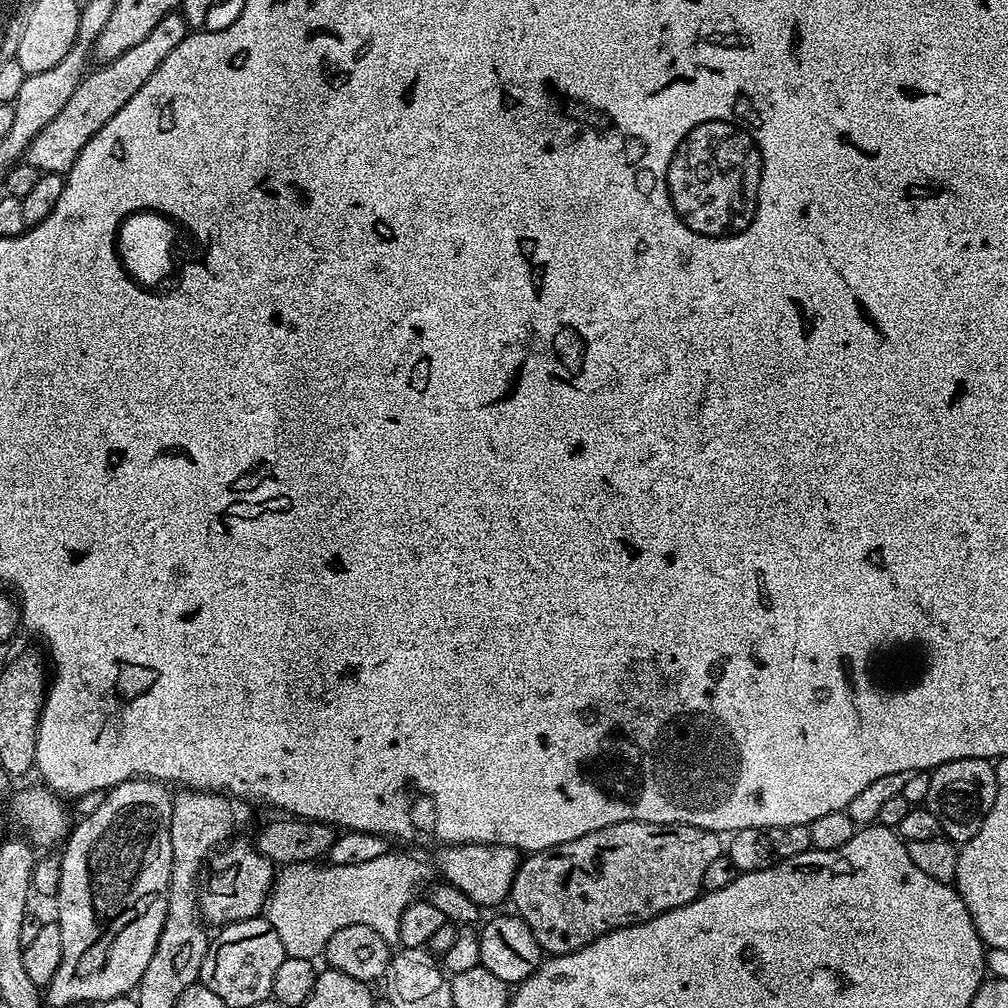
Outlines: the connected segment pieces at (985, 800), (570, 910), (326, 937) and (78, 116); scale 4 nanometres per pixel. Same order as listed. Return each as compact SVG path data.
M958 758L931 769L926 807L938 818L941 833L959 846L982 830L986 814L994 806L994 794L998 794L995 763L982 758Z
M614 822L614 826L602 826L602 830L594 830L590 834L582 834L582 838L574 838L574 842L562 842L553 848L547 848L541 852L534 852L525 855L520 862L520 869L512 883L512 895L510 904L513 904L515 915L521 916L530 926L536 941L540 943L545 953L561 956L567 952L578 950L590 942L597 940L602 934L613 932L619 928L625 928L631 924L643 924L645 920L654 918L663 912L674 910L678 906L686 906L690 901L695 900L702 892L702 870L714 862L714 858L725 855L726 844L721 833L707 832L698 826L686 826L685 824L651 824L650 822Z
M396 850L374 858L374 862L354 862L350 866L327 862L289 864L281 867L275 877L266 905L266 919L274 930L278 930L285 956L294 958L315 961L323 953L326 942L330 942L331 936L342 930L342 926L370 926L370 930L378 930L384 941L394 946L400 941L398 926L401 925L402 911L413 902L417 891L430 884L435 876L435 869L429 863L427 865Z
M183 15L167 16L158 22L158 26L154 26L154 30L150 30L150 34L146 34L146 38L142 38L142 42L138 42L138 46L130 46L126 54L103 63L94 72L89 71L74 94L70 94L70 102L58 110L58 118L44 126L34 142L30 142L26 162L42 174L69 172L78 154L82 154L86 142L90 142L90 138L94 138L94 134L98 134L98 130L102 130L102 126L106 126L106 122L110 122L110 118L114 118L114 114L118 114L118 110L122 110L122 106L126 106L126 102L130 102L130 98L134 98L142 86L146 86L150 74L154 74L154 70L166 62L170 50L174 50L174 46L178 46L178 42L188 35L190 29Z

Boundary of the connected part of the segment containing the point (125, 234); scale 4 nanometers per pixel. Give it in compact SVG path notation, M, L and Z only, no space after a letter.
M144 204L144 208L128 208L112 224L112 256L116 256L116 268L124 272L124 280L136 292L144 292L144 296L176 296L184 288L184 272L204 260L204 244L188 228L188 220L164 212L164 208L148 208Z

